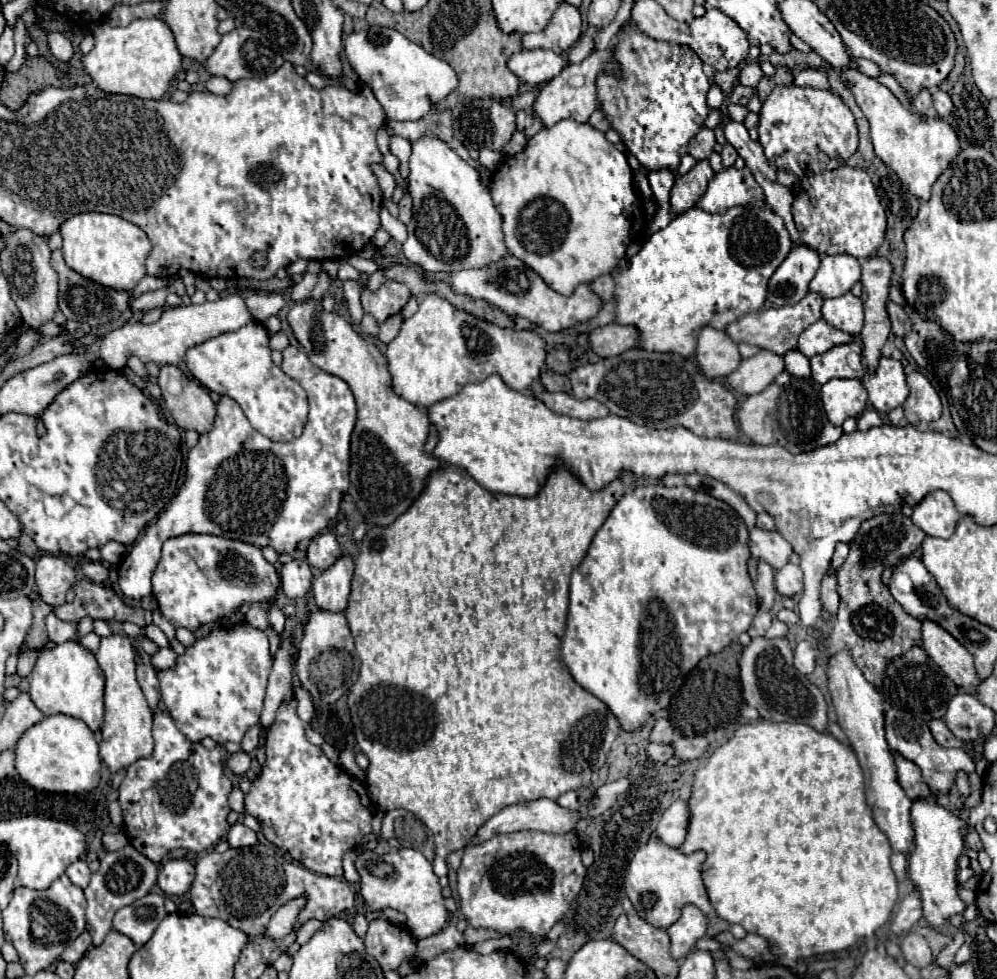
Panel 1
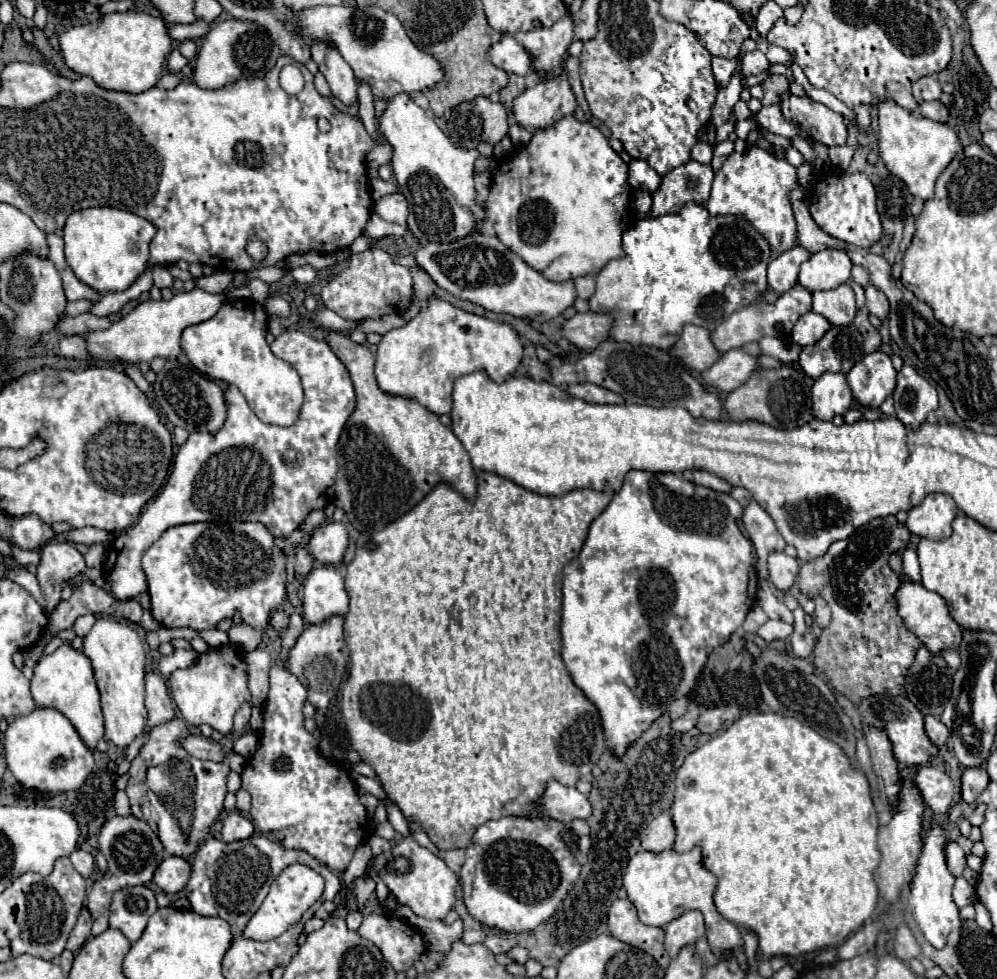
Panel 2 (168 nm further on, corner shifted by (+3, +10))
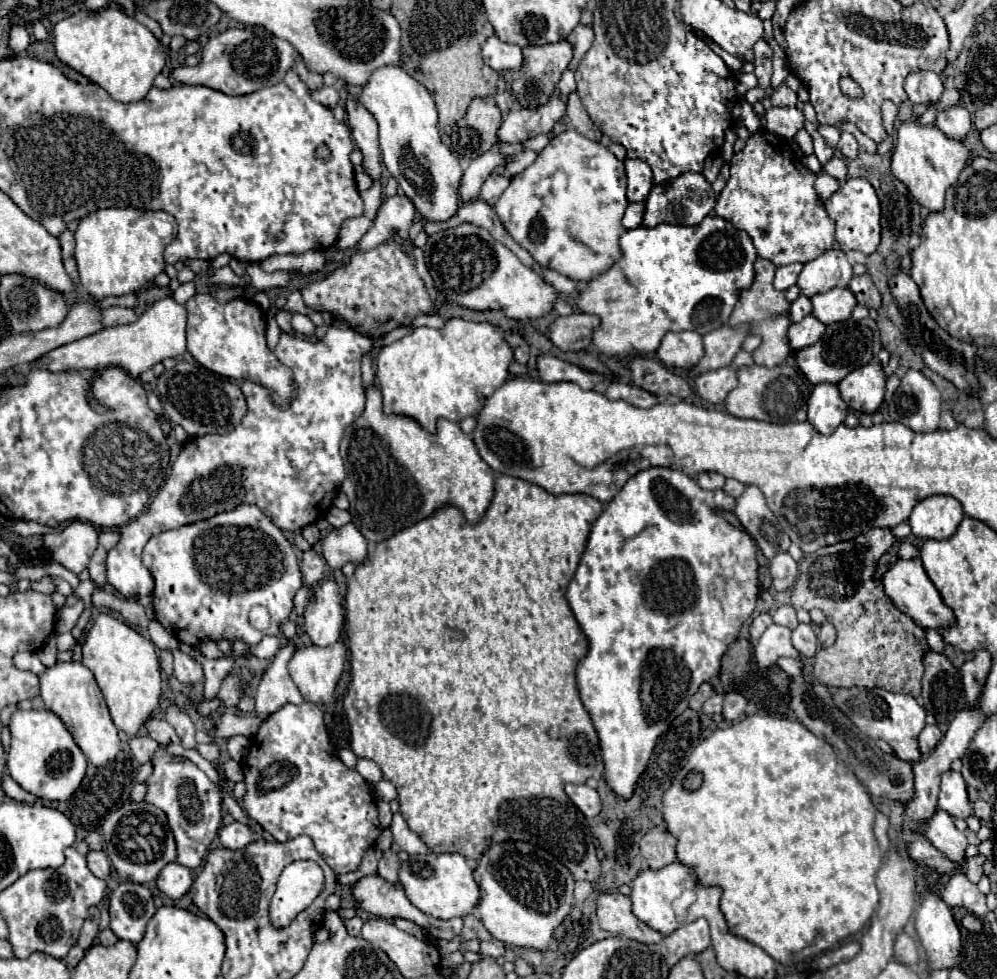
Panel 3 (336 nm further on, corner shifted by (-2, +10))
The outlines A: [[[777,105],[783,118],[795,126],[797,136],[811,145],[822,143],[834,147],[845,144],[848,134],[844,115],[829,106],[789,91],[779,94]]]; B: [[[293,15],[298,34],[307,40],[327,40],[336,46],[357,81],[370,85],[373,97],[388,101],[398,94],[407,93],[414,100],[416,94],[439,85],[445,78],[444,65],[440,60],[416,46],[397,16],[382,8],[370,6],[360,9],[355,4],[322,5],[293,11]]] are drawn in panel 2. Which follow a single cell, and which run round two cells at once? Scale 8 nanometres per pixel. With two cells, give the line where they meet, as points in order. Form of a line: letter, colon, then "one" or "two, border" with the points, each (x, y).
A: one
B: one

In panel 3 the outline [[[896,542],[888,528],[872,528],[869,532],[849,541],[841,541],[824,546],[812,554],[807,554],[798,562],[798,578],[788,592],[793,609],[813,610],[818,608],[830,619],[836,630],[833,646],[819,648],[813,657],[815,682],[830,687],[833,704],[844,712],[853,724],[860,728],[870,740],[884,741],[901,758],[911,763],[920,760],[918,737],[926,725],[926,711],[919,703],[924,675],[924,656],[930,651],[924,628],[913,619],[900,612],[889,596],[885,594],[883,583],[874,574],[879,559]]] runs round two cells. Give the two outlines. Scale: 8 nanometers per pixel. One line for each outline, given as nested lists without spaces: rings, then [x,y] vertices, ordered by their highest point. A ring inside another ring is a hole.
[[[872,528],[869,532],[849,541],[841,541],[824,546],[812,554],[807,554],[798,562],[798,578],[794,587],[788,592],[790,606],[793,609],[813,610],[818,608],[830,619],[836,630],[833,646],[819,648],[813,657],[813,676],[815,682],[830,687],[831,690],[844,687],[884,688],[888,692],[908,694],[919,699],[924,675],[924,656],[930,651],[925,638],[924,628],[913,619],[900,612],[889,596],[885,594],[883,583],[876,580],[874,574],[879,559],[896,542],[888,528]]]
[[[840,687],[831,690],[831,693],[836,708],[844,712],[870,740],[886,742],[901,760],[911,763],[920,760],[918,737],[926,725],[926,711],[919,699],[908,694],[888,692],[884,688]]]

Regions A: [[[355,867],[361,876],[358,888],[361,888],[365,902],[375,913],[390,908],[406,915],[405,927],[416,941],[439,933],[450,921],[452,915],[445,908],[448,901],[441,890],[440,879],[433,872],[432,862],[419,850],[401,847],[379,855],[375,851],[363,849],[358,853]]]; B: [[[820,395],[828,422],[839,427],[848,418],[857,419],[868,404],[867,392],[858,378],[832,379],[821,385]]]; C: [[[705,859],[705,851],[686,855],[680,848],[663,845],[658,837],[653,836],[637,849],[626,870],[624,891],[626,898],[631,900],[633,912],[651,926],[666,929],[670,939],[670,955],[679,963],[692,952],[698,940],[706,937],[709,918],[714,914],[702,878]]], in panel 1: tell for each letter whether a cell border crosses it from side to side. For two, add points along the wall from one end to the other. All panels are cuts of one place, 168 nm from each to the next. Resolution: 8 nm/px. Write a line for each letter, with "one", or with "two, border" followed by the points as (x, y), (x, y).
A: one
B: one
C: two, border (708, 918), (695, 905), (686, 904), (682, 908), (680, 916), (666, 929)

